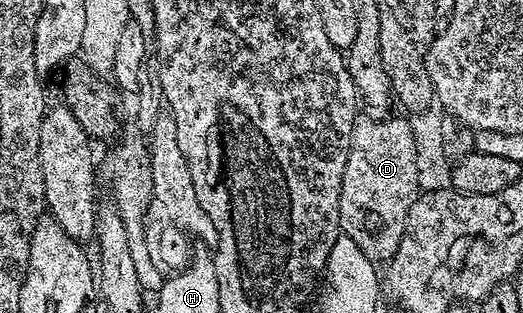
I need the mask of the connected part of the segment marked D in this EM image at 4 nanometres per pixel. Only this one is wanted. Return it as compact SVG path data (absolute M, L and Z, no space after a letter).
M404 118L390 119L387 123L355 122L348 165L344 165L344 181L340 185L340 201L338 216L343 234L356 241L356 245L375 260L389 261L397 252L401 237L407 231L410 223L409 210L414 200L419 196L416 175L416 142L409 122Z

